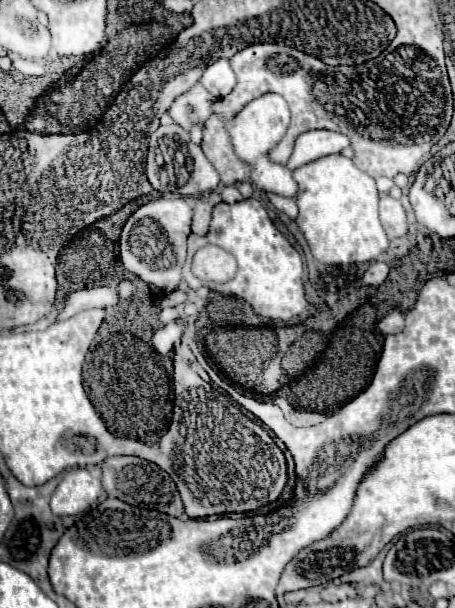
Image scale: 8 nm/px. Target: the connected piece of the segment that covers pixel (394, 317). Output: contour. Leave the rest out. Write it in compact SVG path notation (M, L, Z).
M393 310L389 312L381 322L379 322L379 330L383 334L397 334L403 330L403 324L405 324L405 318L403 318L403 312L401 310Z

